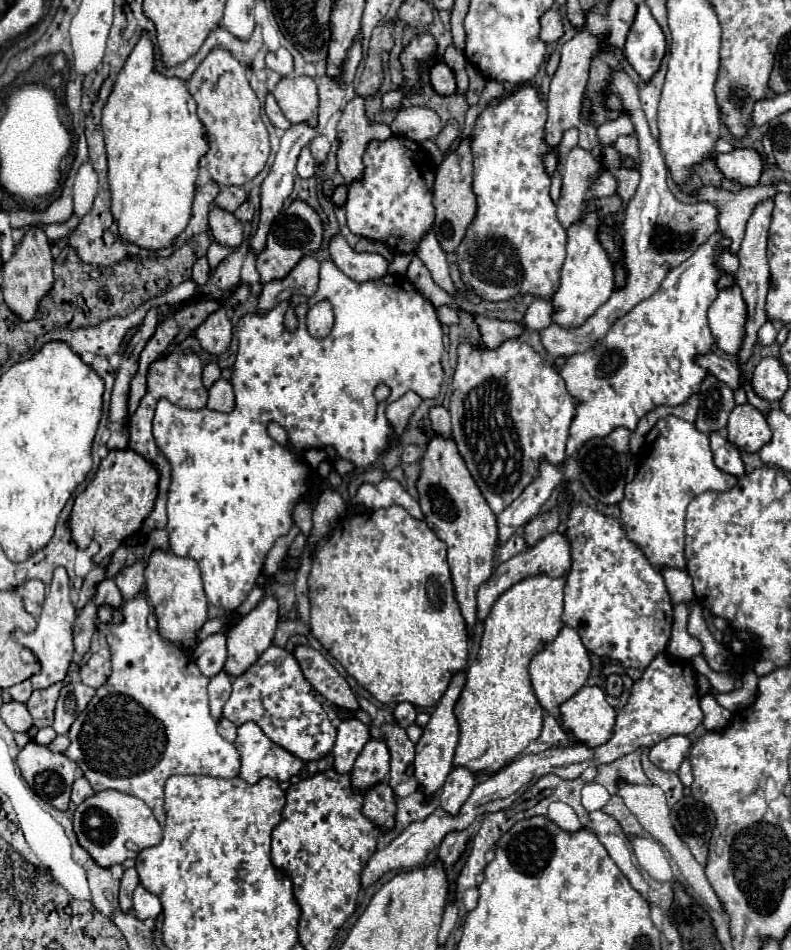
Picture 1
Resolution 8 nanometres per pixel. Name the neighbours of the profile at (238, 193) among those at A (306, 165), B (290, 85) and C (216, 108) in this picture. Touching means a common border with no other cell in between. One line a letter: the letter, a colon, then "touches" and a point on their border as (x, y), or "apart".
A: apart
B: apart
C: touches (234, 185)

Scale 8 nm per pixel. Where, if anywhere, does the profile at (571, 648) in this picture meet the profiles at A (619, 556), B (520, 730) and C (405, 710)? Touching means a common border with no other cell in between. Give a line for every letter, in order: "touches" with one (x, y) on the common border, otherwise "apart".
A: touches (578, 635)
B: touches (529, 671)
C: apart

